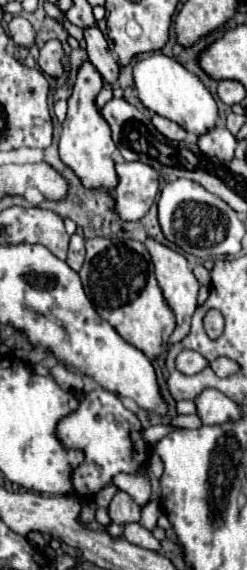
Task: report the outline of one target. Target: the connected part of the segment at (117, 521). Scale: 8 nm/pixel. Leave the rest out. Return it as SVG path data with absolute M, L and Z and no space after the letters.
M117 491L115 497L111 499L111 505L109 505L111 525L107 527L107 531L109 531L113 537L119 537L125 523L139 521L139 511L141 511L141 507L131 499L129 493Z

